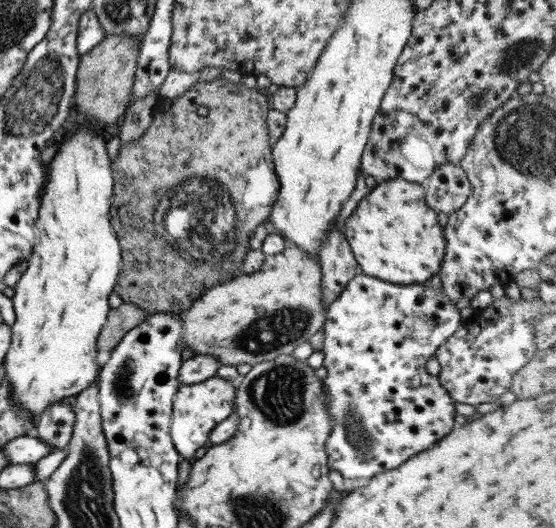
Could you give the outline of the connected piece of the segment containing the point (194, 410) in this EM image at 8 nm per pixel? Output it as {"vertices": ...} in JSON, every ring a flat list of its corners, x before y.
{"vertices":[[212,376,196,384,180,385,176,389,169,420,169,435,180,457,192,461,194,452,206,442,208,433,233,413,235,385,235,382]]}

